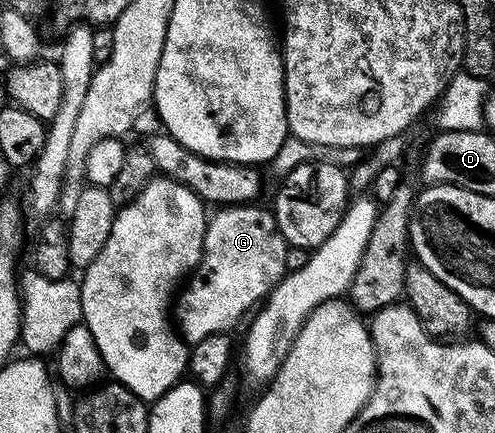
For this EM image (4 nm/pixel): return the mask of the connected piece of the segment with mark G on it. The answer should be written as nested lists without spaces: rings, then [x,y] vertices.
[[[254,203],[228,205],[215,208],[209,214],[198,268],[189,274],[188,280],[181,286],[176,297],[176,304],[172,309],[173,316],[176,318],[177,332],[183,341],[193,343],[204,339],[204,335],[233,330],[233,325],[242,316],[245,318],[265,298],[266,294],[286,276],[285,251],[287,243],[282,238],[282,232],[278,229],[273,212],[269,208],[257,209],[257,207],[258,205]]]

